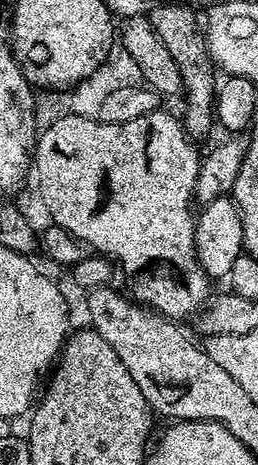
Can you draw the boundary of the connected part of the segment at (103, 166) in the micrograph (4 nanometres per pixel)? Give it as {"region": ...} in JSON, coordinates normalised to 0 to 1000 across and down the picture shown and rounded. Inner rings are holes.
{"region":[[[609,232],[539,256],[508,256],[492,265],[438,269],[422,260],[353,254],[260,252],[236,254],[198,267],[178,277],[155,280],[151,292],[136,303],[136,318],[120,340],[124,361],[143,372],[143,406],[159,413],[159,432],[174,439],[174,449],[190,456],[186,473],[209,484],[244,488],[275,503],[295,518],[314,518],[364,546],[388,548],[461,572],[484,587],[531,587],[531,606],[516,613],[512,637],[527,641],[550,658],[605,669],[620,680],[659,686],[705,686],[702,682],[744,684],[775,675],[798,662],[814,645],[810,613],[818,598],[787,583],[787,574],[764,561],[764,533],[756,531],[756,443],[760,389],[771,385],[783,331],[764,331],[752,297],[717,288],[717,271],[705,254],[671,243],[636,243],[636,232]]]}

